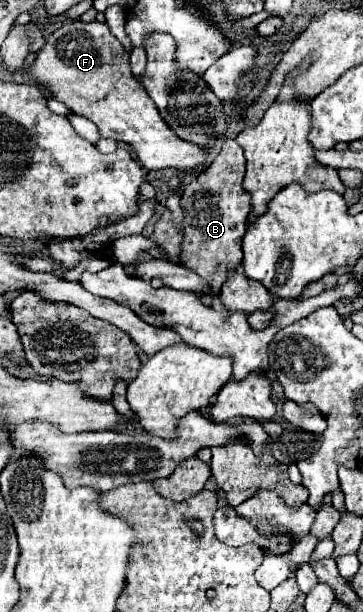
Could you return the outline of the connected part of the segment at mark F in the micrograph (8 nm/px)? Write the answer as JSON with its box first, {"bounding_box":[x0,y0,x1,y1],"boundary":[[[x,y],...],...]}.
{"bounding_box":[29,21,209,175],"boundary":[[[63,21],[39,51],[29,73],[33,79],[49,87],[53,97],[63,101],[71,113],[93,121],[101,137],[129,143],[145,169],[175,169],[189,175],[205,167],[209,155],[207,149],[179,139],[175,131],[165,125],[143,85],[131,77],[127,51],[111,35],[107,23]]]}

